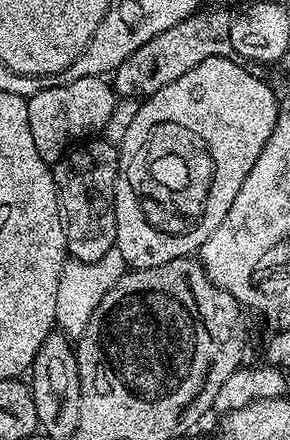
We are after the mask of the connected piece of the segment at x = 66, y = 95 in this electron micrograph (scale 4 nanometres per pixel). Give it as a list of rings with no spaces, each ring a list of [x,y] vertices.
[[[106,77],[73,80],[73,84],[45,88],[37,92],[37,96],[28,98],[29,132],[33,132],[33,145],[41,160],[54,164],[76,144],[102,135],[105,124],[109,124],[109,116],[113,116],[116,101],[115,89]]]

